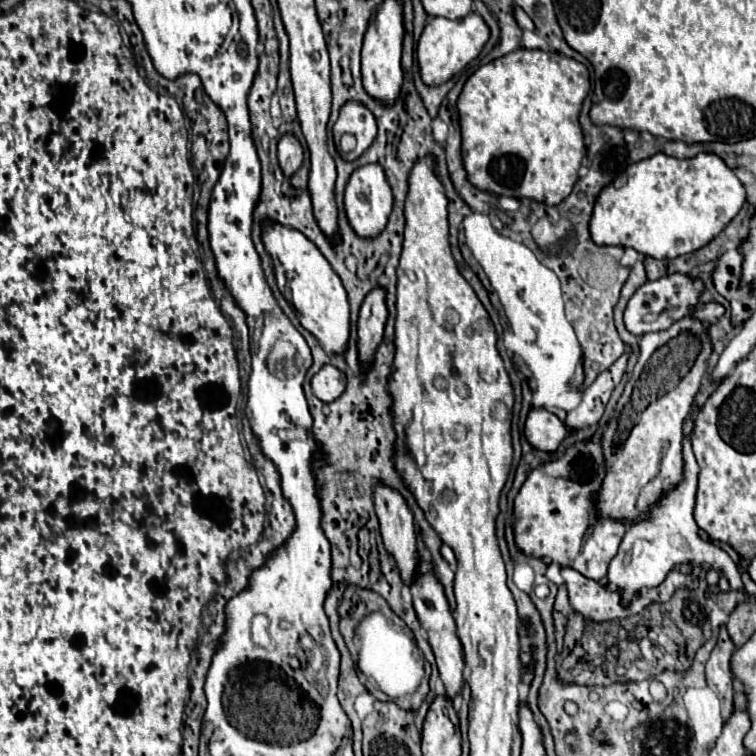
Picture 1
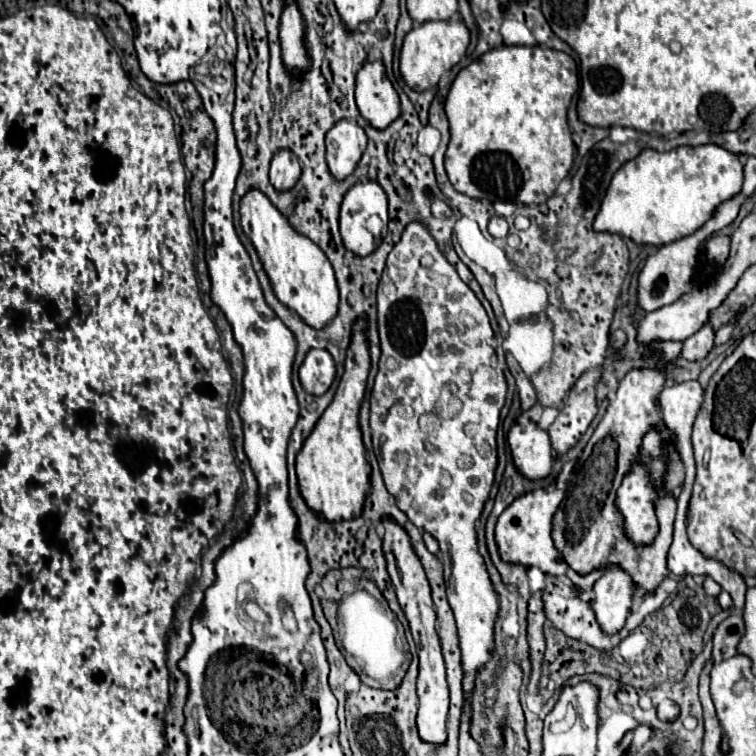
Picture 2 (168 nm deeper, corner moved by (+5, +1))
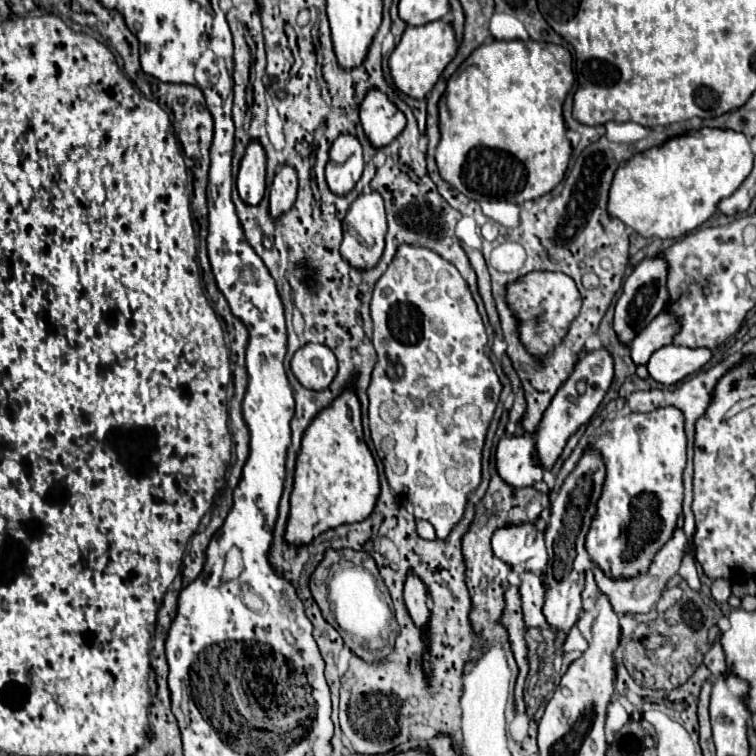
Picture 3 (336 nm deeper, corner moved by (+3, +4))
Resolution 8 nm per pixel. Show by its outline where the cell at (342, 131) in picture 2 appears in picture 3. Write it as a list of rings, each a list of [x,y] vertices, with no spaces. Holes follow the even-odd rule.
[[[342,135],[330,149],[330,161],[326,165],[326,183],[334,195],[348,195],[362,177],[362,145],[354,135]]]

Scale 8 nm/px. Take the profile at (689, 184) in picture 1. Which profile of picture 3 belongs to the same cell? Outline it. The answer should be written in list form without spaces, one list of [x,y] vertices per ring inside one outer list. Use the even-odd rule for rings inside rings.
[[[732,129],[688,131],[672,137],[660,147],[636,153],[626,165],[618,167],[612,187],[608,211],[642,237],[676,239],[716,213],[720,199],[730,197],[752,171],[754,153],[750,139]]]

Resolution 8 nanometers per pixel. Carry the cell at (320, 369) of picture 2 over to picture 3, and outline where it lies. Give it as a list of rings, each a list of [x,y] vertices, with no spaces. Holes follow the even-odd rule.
[[[306,343],[302,345],[292,361],[290,361],[294,377],[312,391],[322,391],[330,385],[334,379],[334,373],[338,371],[338,363],[334,353],[320,343]]]

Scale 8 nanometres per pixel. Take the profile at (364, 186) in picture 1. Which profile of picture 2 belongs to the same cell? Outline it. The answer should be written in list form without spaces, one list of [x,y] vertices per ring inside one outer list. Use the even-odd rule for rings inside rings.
[[[366,180],[366,182],[356,182],[342,200],[342,208],[340,208],[340,234],[344,240],[344,246],[354,252],[356,256],[368,256],[378,244],[380,240],[386,236],[386,224],[388,224],[388,200],[386,194],[382,190],[380,184],[376,184],[376,180]],[[372,216],[380,218],[380,236],[374,236],[368,230],[368,220]]]

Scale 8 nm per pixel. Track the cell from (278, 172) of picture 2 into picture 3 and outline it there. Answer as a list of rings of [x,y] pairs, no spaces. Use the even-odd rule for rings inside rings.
[[[284,165],[280,173],[276,173],[274,183],[270,187],[270,217],[278,219],[286,211],[292,209],[296,201],[296,189],[298,189],[298,177],[290,165]]]

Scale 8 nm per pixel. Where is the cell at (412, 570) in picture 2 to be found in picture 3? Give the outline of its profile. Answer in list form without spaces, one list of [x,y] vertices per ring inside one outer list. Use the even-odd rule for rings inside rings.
[[[410,573],[410,577],[406,579],[406,585],[404,585],[404,601],[406,601],[406,607],[408,607],[414,623],[422,629],[426,627],[426,621],[430,617],[426,599],[428,599],[426,585],[422,585],[422,581],[418,581],[418,577],[414,577],[414,573]]]

